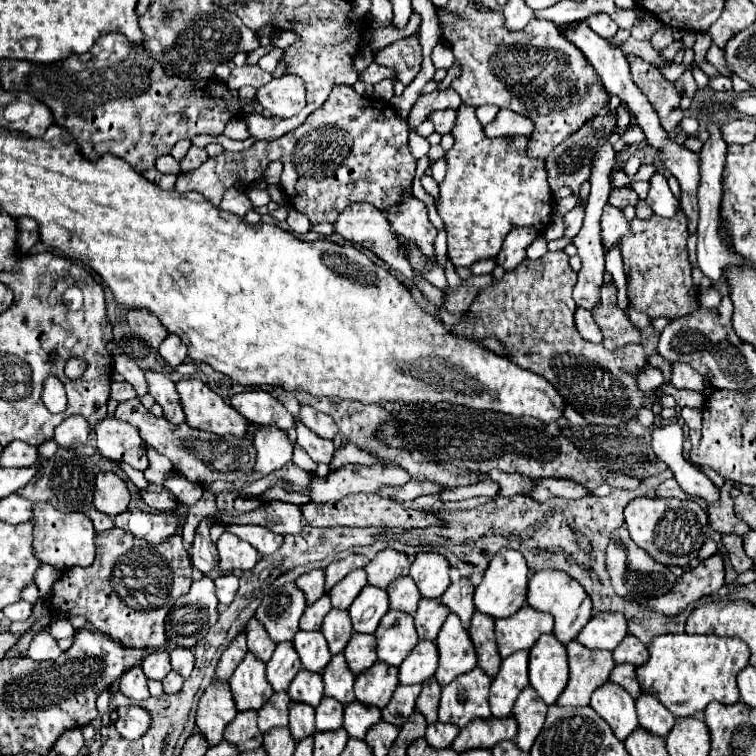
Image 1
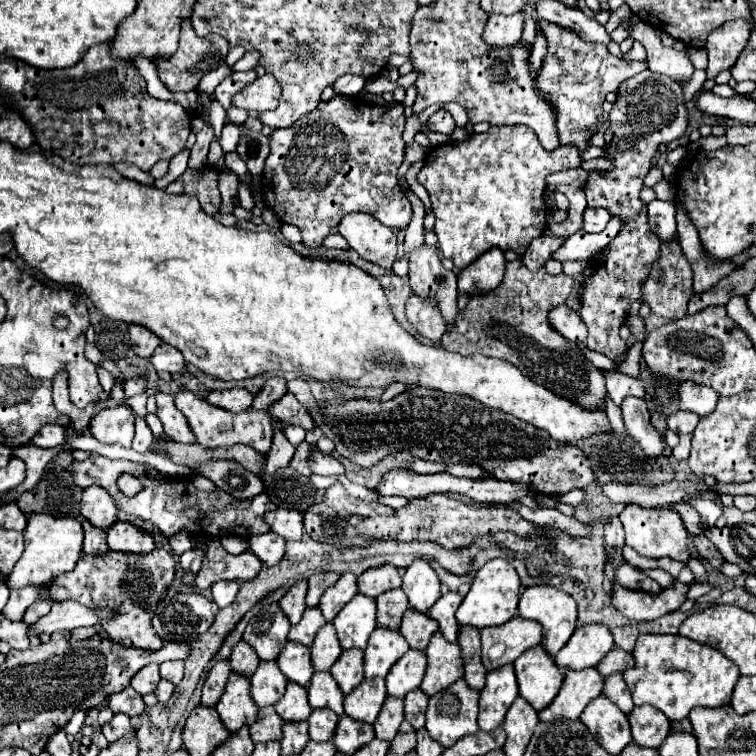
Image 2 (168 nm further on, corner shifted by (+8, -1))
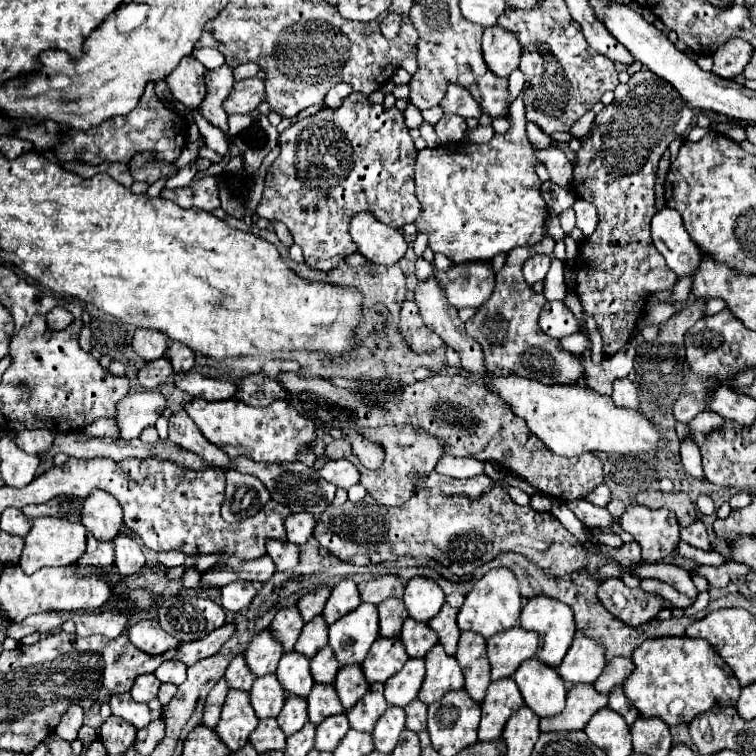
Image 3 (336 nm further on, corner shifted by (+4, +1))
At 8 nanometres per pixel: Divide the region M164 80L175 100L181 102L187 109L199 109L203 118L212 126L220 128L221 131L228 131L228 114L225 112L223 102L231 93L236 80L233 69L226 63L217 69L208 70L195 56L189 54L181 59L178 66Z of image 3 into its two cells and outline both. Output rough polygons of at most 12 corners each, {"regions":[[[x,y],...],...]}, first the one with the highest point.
{"regions":[[[189,54],[164,80],[175,100],[198,109],[208,68]],[[226,63],[205,73],[206,93],[198,109],[207,122],[228,131],[223,102],[233,69]]]}

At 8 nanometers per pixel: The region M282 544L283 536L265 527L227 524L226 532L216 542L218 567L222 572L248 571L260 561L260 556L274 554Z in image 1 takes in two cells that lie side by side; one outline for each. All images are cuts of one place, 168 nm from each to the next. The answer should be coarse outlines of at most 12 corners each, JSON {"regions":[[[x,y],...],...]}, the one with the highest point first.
{"regions":[[[227,524],[226,532],[250,543],[260,556],[274,554],[282,535],[258,525]],[[237,535],[216,542],[219,569],[248,571],[260,553]]]}

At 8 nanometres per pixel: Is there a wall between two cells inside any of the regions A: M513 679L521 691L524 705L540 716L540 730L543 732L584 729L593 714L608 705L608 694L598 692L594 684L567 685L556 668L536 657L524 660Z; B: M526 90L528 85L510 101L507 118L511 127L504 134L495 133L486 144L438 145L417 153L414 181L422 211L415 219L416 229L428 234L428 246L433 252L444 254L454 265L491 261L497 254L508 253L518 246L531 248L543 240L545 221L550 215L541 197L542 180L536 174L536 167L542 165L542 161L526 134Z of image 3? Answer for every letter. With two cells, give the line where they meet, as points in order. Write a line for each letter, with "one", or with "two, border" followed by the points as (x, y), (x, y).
A: two, border (567, 685), (565, 703), (562, 709), (550, 716), (540, 717)
B: one

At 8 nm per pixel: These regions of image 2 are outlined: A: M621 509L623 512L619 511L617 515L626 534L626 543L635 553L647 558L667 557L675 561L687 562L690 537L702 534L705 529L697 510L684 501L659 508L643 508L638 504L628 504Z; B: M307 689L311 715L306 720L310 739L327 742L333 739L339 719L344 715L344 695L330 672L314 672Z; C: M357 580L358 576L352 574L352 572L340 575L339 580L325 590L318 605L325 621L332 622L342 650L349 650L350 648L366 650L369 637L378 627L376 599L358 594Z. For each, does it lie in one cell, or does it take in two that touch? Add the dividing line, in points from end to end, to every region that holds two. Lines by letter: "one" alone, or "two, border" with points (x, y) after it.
A: two, border (667, 507), (672, 509), (680, 518), (683, 527), (690, 536)
B: two, border (312, 710), (327, 707), (339, 717)
C: two, border (357, 592), (336, 614), (332, 621)

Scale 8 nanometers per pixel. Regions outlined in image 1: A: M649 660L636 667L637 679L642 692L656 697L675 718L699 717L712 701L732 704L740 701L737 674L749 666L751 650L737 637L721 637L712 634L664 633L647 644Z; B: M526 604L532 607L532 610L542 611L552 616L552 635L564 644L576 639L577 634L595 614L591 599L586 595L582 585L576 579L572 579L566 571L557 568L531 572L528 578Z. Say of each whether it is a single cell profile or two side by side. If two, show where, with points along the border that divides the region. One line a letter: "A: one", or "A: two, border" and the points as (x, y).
A: one
B: one

